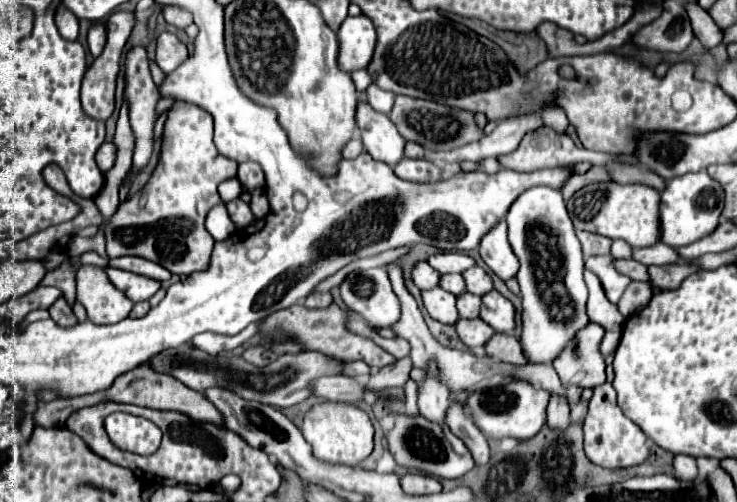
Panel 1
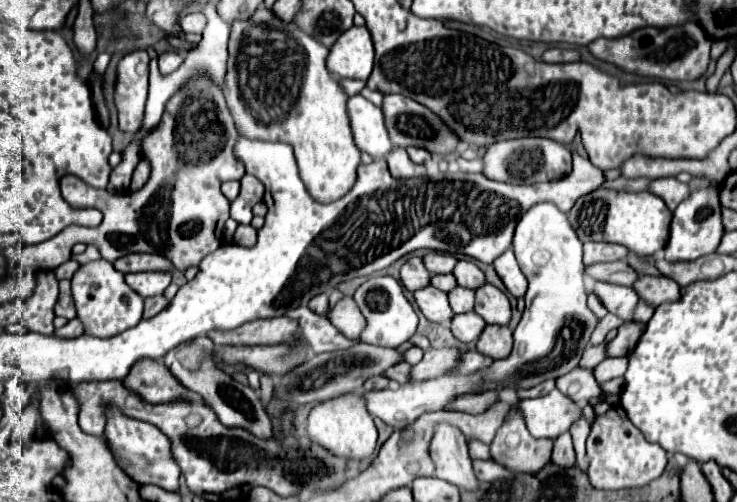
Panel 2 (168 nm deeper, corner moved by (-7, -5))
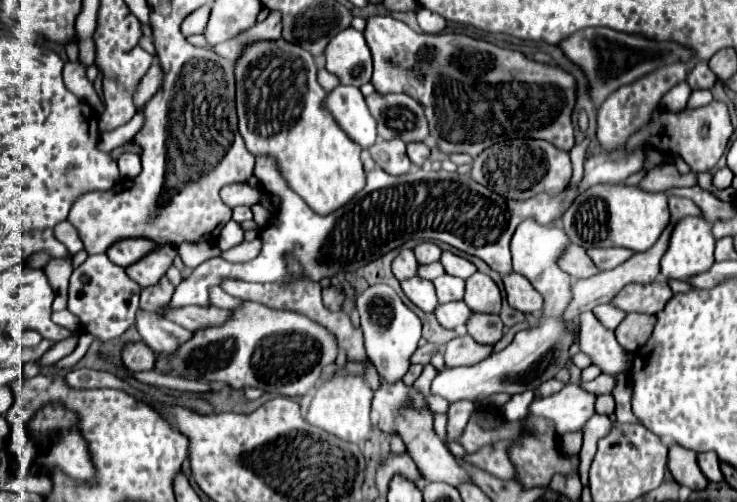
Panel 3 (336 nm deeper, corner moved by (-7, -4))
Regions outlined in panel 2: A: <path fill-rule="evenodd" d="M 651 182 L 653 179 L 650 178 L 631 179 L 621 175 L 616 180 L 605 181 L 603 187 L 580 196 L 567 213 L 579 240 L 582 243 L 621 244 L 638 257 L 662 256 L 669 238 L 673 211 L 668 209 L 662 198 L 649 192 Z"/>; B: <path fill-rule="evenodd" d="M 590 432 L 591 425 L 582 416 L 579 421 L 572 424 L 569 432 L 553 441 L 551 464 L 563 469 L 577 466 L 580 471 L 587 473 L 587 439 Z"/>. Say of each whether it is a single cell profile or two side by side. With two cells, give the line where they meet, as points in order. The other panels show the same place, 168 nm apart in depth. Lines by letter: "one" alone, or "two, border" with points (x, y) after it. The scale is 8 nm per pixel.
A: two, border (602, 187), (628, 191), (648, 191)
B: two, border (569, 432), (573, 449), (576, 465)

